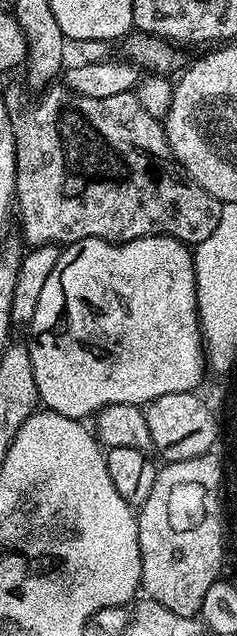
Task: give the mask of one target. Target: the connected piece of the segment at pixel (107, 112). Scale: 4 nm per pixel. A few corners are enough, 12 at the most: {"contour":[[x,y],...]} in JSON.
{"contour":[[131,91],[64,96],[68,160],[16,161],[29,245],[173,236],[221,203]]}

